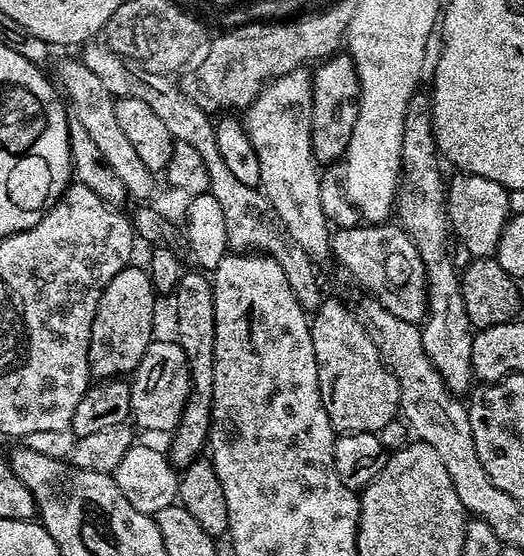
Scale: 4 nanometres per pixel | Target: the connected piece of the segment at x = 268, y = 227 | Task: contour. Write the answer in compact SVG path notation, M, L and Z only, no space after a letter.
M89 43L84 46L80 61L102 81L103 87L114 99L143 99L159 119L163 119L167 131L171 131L174 141L191 143L199 155L203 155L203 163L207 163L209 176L209 192L219 199L219 208L223 211L223 220L227 227L227 243L234 253L258 253L273 257L279 267L283 267L283 275L287 275L287 283L291 283L291 291L295 291L295 299L307 311L315 311L321 306L323 294L317 286L317 273L314 262L289 237L289 232L277 219L277 213L271 207L260 188L239 183L235 174L223 163L223 155L219 155L217 130L210 114L205 113L182 91L176 80L170 79L164 73L152 73L134 61L128 61L115 51L111 51L104 43Z

